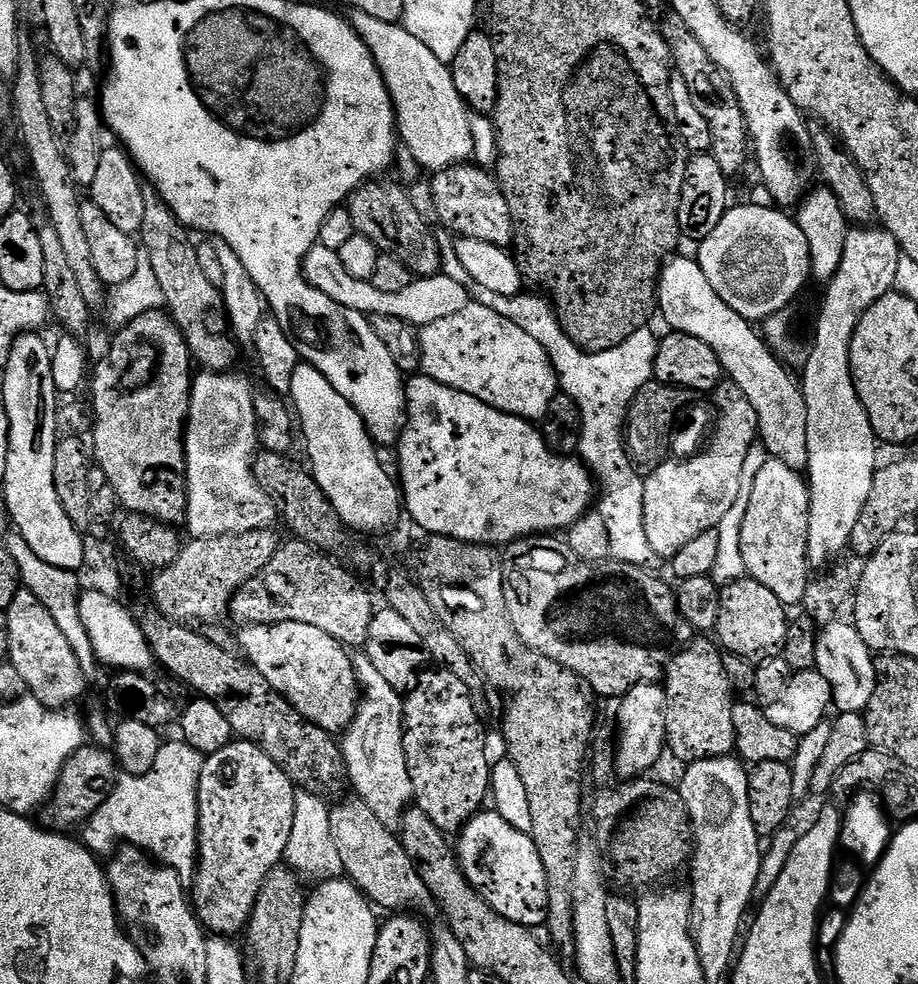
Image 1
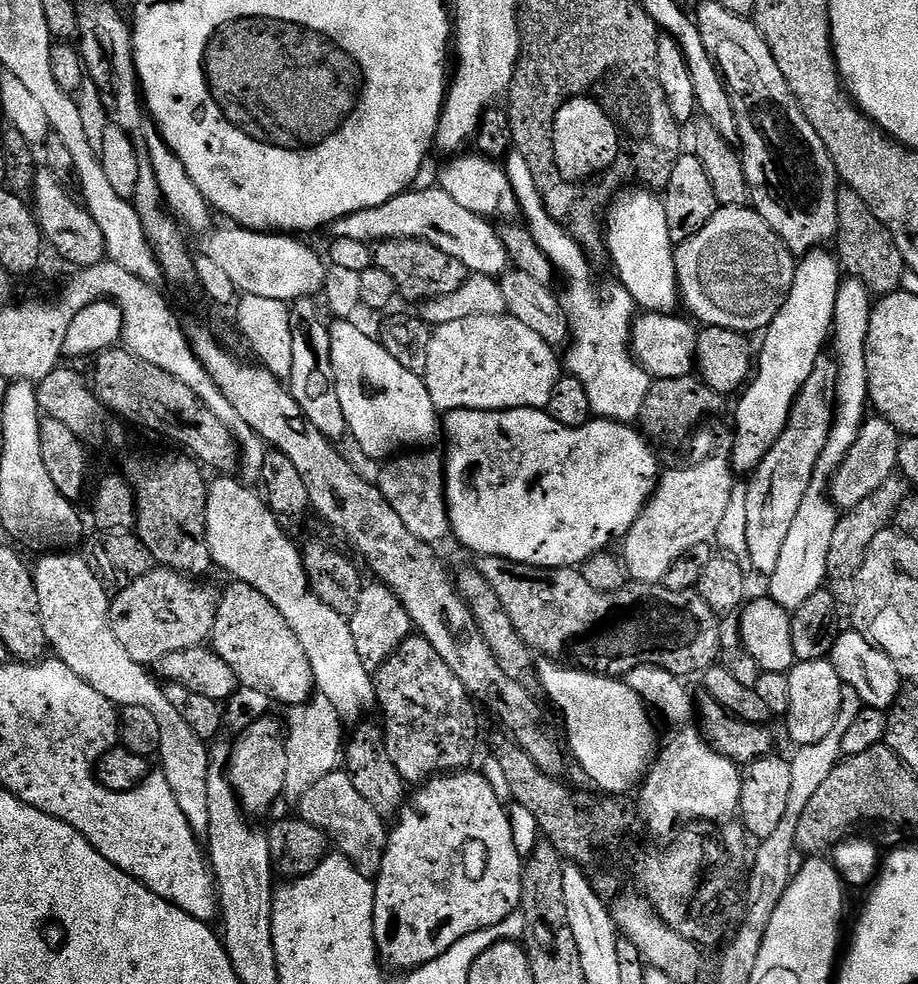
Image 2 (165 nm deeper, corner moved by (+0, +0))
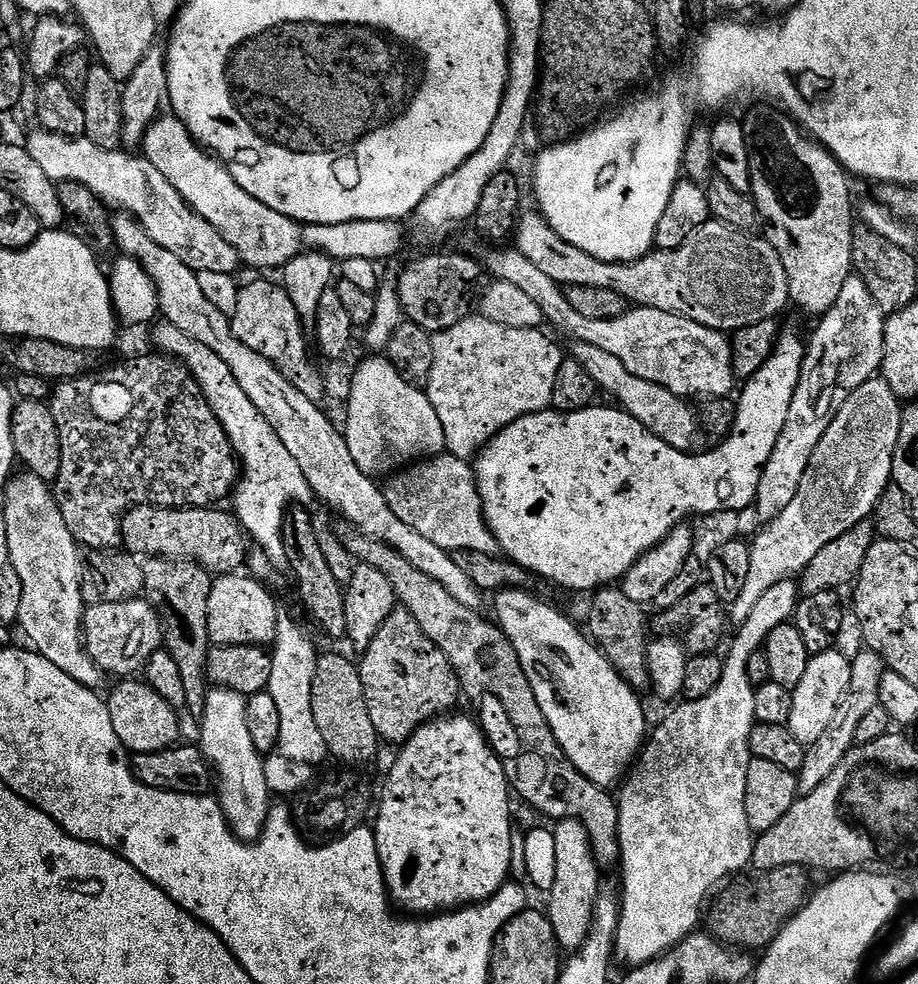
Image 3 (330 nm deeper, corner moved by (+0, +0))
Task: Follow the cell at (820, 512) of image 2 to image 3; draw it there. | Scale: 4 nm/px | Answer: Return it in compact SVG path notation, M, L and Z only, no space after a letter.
M783 580L778 586L770 586L770 590L766 590L766 594L762 594L762 598L758 598L758 602L754 602L754 610L750 610L747 618L737 627L740 629L737 630L736 637L733 638L732 645L728 648L728 656L723 657L724 669L718 686L714 686L714 690L710 690L710 694L706 694L702 698L677 703L675 705L677 708L665 718L664 724L658 725L657 728L656 725L653 727L642 751L639 753L638 759L633 763L626 779L623 781L623 784L625 784L620 796L618 792L620 806L618 810L618 834L620 835L619 863L624 864L624 896L622 895L620 900L620 921L616 931L616 950L614 953L615 959L619 963L621 960L622 963L628 964L627 966L649 964L651 960L663 956L664 953L669 952L671 948L684 941L687 936L692 935L693 932L697 931L699 924L696 923L699 920L701 923L702 909L705 907L704 899L711 894L712 888L717 887L716 889L719 889L725 881L732 878L727 878L727 876L742 871L744 867L747 869L752 863L754 833L750 830L750 822L746 822L746 802L744 799L746 798L746 770L748 769L748 763L754 759L750 747L752 729L756 727L757 722L754 714L754 694L756 690L750 682L750 678L746 678L746 661L749 660L750 654L763 649L770 630L789 623L795 617L797 603L798 588L792 580Z

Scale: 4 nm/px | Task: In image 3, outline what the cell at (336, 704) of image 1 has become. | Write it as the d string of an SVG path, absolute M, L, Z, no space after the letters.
M220 574L213 579L208 603L208 638L213 645L275 644L276 600L260 584L248 574Z

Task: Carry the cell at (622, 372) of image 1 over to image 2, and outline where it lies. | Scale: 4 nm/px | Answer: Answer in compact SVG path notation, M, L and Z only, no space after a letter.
M513 150L508 153L502 167L506 178L510 178L510 186L514 186L520 216L529 234L534 238L534 242L538 242L542 254L550 258L553 268L562 280L564 276L562 303L570 333L570 343L567 345L567 375L578 378L578 382L586 386L593 417L617 420L620 424L639 421L642 402L646 402L646 394L650 390L653 377L637 364L630 347L638 305L632 295L624 289L623 284L599 284L596 281L596 272L588 261L591 260L589 253L585 252L583 246L550 214L542 198L542 190L538 190L538 182L534 182L530 162L526 162L520 152Z

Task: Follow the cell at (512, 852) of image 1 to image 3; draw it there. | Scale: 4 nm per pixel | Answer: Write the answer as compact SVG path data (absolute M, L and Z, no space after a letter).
M445 714L435 720L423 724L411 738L405 740L388 777L384 780L384 789L380 792L380 809L376 812L376 859L380 862L380 871L384 873L384 887L388 890L391 903L401 913L415 914L424 918L429 914L451 912L457 908L466 908L470 904L480 904L488 900L503 884L509 883L508 871L512 868L512 828L514 829L514 804L508 801L510 796L510 776L506 764L496 757L494 749L488 745L486 737L480 733L480 728L468 716Z

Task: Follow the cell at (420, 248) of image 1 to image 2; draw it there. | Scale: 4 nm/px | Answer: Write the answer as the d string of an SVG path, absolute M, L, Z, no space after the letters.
M381 240L374 248L374 264L394 278L394 286L401 297L415 302L437 300L440 296L454 294L454 290L461 288L470 275L458 258L442 254L438 246L430 246L430 242L425 240Z

